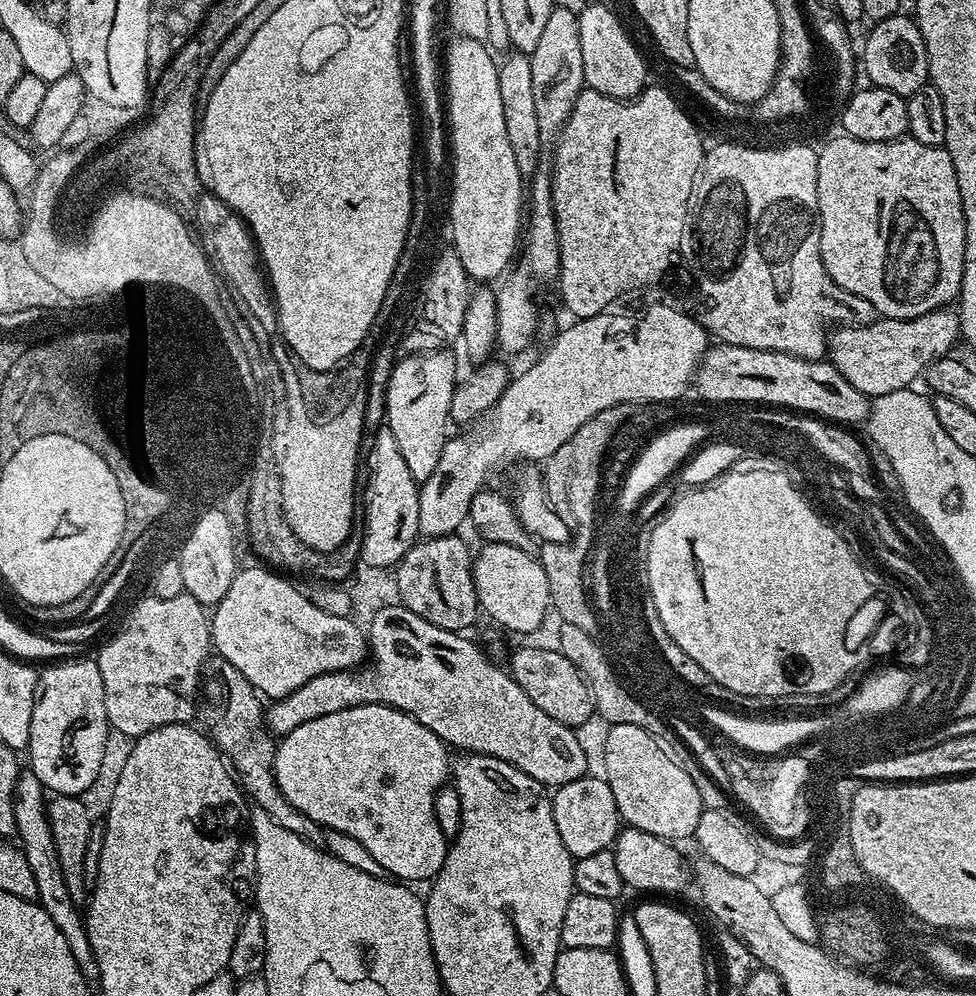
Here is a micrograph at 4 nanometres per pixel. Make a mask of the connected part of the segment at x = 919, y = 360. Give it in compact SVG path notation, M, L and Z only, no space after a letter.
M951 307L935 308L924 316L910 318L909 320L889 320L878 318L873 324L861 328L855 326L840 326L828 337L827 359L864 396L875 398L882 394L890 394L894 390L915 385L915 380L920 380L925 375L928 365L934 360L947 357L952 347L960 340L960 317Z

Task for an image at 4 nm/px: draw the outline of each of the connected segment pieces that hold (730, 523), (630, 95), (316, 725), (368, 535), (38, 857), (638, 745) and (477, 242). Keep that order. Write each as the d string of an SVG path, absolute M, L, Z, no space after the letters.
M748 468L745 472L725 471L719 478L705 483L697 492L688 492L660 521L653 523L649 538L648 585L654 598L654 606L658 610L658 618L662 618L662 626L666 626L666 634L674 638L678 644L709 675L713 685L721 684L737 698L745 696L791 696L798 694L826 694L834 690L847 676L853 675L858 660L854 656L848 660L848 652L844 652L844 644L840 644L840 632L844 632L844 624L849 621L852 612L857 612L867 599L870 599L872 587L861 575L861 570L854 563L853 545L848 545L810 505L804 496L783 476L772 468Z
M602 4L588 5L578 18L585 85L615 100L635 100L649 83L648 64L619 18Z
M359 704L353 708L338 710L338 714L322 714L322 718L314 718L304 723L303 726L298 726L298 730L290 730L290 734L279 737L272 769L281 794L286 798L286 802L290 802L290 806L294 806L294 810L306 814L306 818L310 818L325 830L331 830L333 833L334 831L341 832L342 835L357 840L368 851L369 858L377 864L375 867L381 873L400 882L413 882L412 880L428 882L436 877L438 870L442 870L442 862L446 858L450 843L449 837L442 834L442 826L438 826L438 818L434 816L434 798L437 792L445 787L450 776L448 752L450 753L449 745L445 744L438 734L422 726L422 722L418 722L407 712L399 712L398 709L391 708L388 704Z
M380 426L372 445L367 445L368 481L362 484L362 531L364 540L360 543L360 559L366 566L391 569L412 549L420 536L418 526L418 498L420 484L410 474L410 469L398 450L394 434L387 426Z
M30 770L21 771L16 779L14 822L16 823L16 836L22 845L24 857L26 862L30 862L30 870L34 874L36 900L42 906L42 910L46 910L46 914L50 914L54 926L58 926L58 930L61 930L63 936L70 942L71 952L77 958L86 956L90 949L84 926L84 916L81 909L80 912L76 909L77 901L66 886L66 878L62 878L62 866L58 866L58 850L54 850L54 834L50 834L46 790Z
M613 724L604 736L604 769L602 775L608 781L610 790L614 790L614 802L618 802L620 819L629 828L637 828L646 834L654 834L665 842L691 841L698 830L698 818L704 812L702 798L698 798L698 789L694 787L686 771L677 767L666 758L658 740L655 738L636 738L636 726Z
M460 38L457 39L457 41L457 44L449 46L448 52L446 48L442 56L442 80L446 85L446 90L450 94L450 110L446 114L446 120L448 120L448 124L446 122L446 132L450 137L450 169L456 174L456 204L449 204L450 207L452 207L452 217L448 219L450 222L455 222L456 224L456 237L450 240L450 244L458 254L458 258L466 270L469 281L492 282L488 280L496 279L496 281L499 281L501 277L509 271L510 265L514 260L512 255L514 255L515 252L517 255L518 245L522 240L522 213L526 208L526 180L525 177L520 175L518 162L514 162L514 150L510 147L510 137L506 135L506 117L502 115L502 94L498 91L498 74L500 73L500 69L498 67L497 57L492 57L491 54L484 49L485 45L481 43L481 41L467 38Z

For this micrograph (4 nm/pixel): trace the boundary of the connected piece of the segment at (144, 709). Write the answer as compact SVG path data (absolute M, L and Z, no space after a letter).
M187 592L178 594L176 598L158 598L151 594L145 595L145 600L140 600L132 608L128 621L121 626L120 632L116 632L100 648L100 653L94 656L98 670L102 674L102 690L104 691L104 705L106 706L106 718L109 729L120 730L133 738L146 734L150 730L158 730L158 726L170 726L171 724L186 724L191 721L198 712L198 693L202 688L202 673L210 659L212 648L212 630L210 616L205 605L198 603Z

